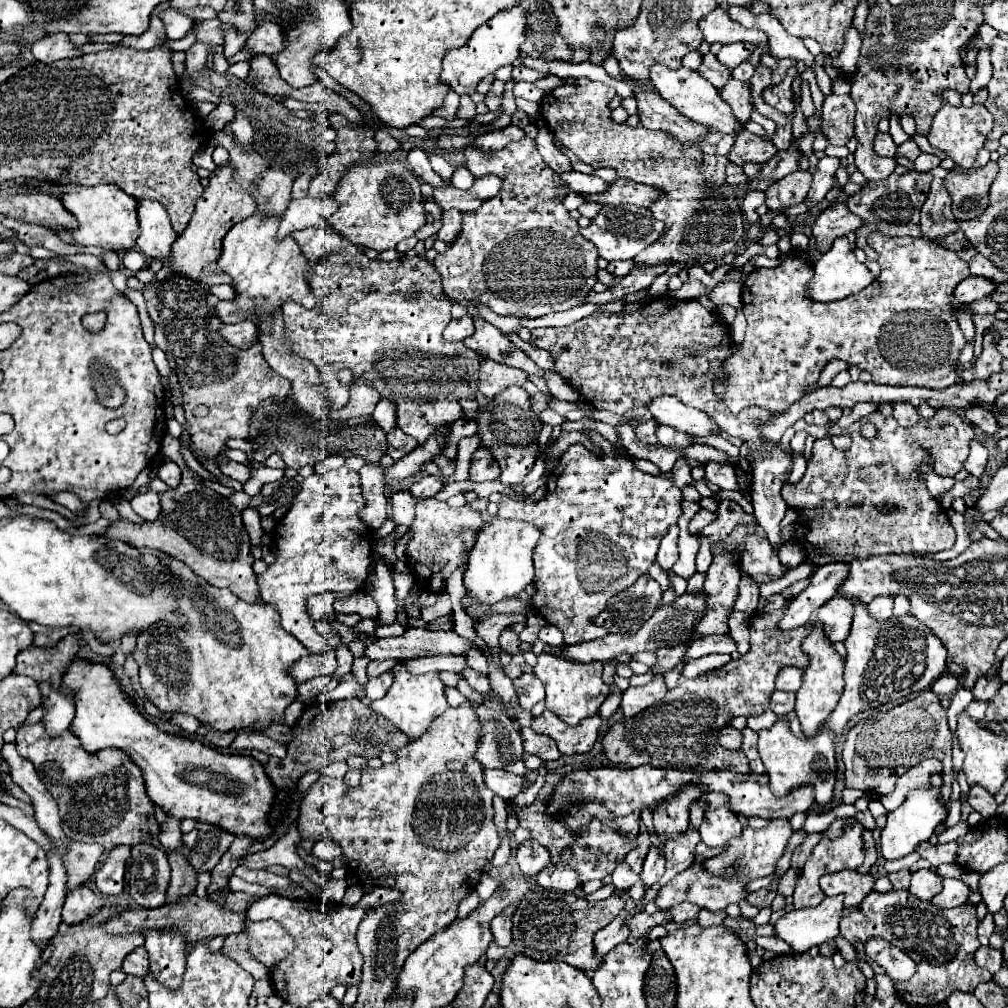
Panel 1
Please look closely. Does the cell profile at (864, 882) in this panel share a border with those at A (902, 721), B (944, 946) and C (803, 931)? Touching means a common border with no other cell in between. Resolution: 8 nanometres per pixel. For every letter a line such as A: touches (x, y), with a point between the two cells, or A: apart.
A: apart
B: touches (861, 900)
C: touches (836, 895)

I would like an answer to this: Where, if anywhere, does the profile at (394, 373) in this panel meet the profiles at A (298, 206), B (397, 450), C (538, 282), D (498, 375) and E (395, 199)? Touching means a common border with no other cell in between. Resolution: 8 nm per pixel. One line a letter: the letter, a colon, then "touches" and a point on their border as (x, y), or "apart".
A: touches (298, 230)
B: touches (408, 434)
C: touches (441, 284)
D: touches (477, 374)
E: touches (344, 238)

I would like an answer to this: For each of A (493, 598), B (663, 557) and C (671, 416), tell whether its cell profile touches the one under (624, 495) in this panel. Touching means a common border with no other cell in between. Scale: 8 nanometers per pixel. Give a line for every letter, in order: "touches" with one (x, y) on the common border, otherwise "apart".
A: touches (536, 541)
B: touches (661, 540)
C: apart

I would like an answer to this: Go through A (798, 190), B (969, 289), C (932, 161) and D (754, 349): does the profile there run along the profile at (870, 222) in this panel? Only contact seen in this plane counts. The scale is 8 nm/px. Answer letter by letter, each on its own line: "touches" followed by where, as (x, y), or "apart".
A: apart
B: apart
C: touches (920, 171)
D: touches (892, 235)

